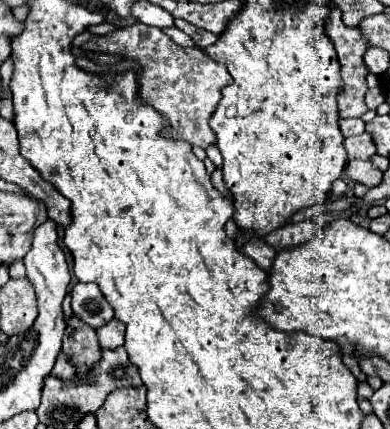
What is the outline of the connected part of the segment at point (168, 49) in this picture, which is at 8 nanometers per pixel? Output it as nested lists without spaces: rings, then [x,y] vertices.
[[[144,23],[120,27],[106,37],[98,37],[92,43],[84,45],[86,51],[104,51],[104,53],[120,53],[128,59],[136,59],[142,65],[140,93],[142,99],[152,105],[164,119],[168,119],[170,129],[168,137],[178,141],[188,141],[198,147],[208,147],[216,143],[216,137],[208,125],[210,115],[218,107],[222,95],[222,87],[232,81],[228,69],[214,59],[210,59],[198,47],[180,47],[176,45],[160,27],[150,27]]]

